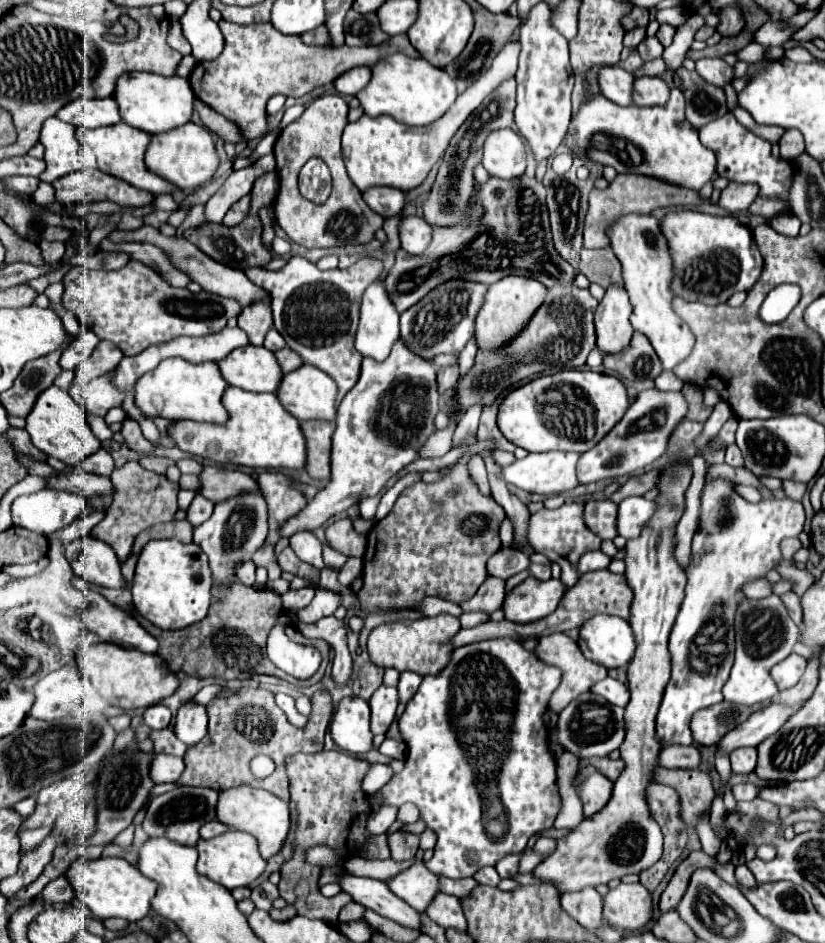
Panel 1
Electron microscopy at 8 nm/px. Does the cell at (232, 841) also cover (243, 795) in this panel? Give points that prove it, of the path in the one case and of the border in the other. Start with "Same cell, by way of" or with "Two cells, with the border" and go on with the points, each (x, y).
Two cells, with the border (230, 829), (240, 830), (252, 834), (257, 839), (259, 852), (261, 853), (261, 856), (264, 859), (266, 859)

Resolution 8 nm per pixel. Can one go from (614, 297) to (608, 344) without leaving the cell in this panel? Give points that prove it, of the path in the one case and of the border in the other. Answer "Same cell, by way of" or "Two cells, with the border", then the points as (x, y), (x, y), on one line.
Same cell, by way of (609, 327)

